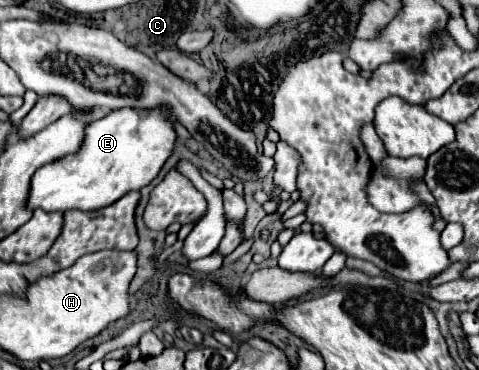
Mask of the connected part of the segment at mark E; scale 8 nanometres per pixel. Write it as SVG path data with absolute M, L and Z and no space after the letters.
M112 110L106 118L88 124L84 144L80 144L74 154L62 156L60 160L36 170L30 182L26 208L42 208L46 212L88 212L110 206L130 190L148 186L158 176L174 148L174 140L176 132L172 128L172 120L160 110Z

